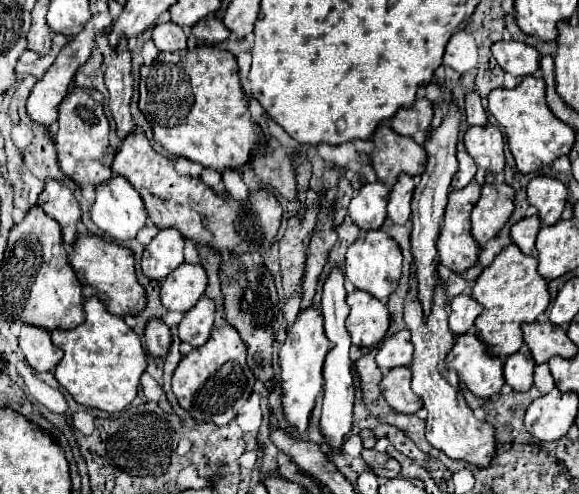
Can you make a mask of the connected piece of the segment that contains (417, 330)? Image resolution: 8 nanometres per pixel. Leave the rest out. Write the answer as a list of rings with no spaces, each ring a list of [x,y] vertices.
[[[412,274],[412,288],[408,292],[404,320],[406,326],[412,332],[412,344],[414,344],[414,360],[412,360],[412,390],[424,400],[424,408],[428,410],[426,418],[426,440],[430,446],[442,450],[452,460],[462,460],[472,464],[474,468],[486,468],[490,466],[494,454],[496,454],[496,440],[494,440],[494,428],[486,424],[484,420],[478,420],[474,412],[468,408],[460,382],[454,370],[448,370],[444,360],[446,354],[454,346],[454,334],[448,328],[448,300],[444,284],[440,282],[434,292],[434,304],[428,318],[422,316],[422,306],[416,298],[416,280]]]

